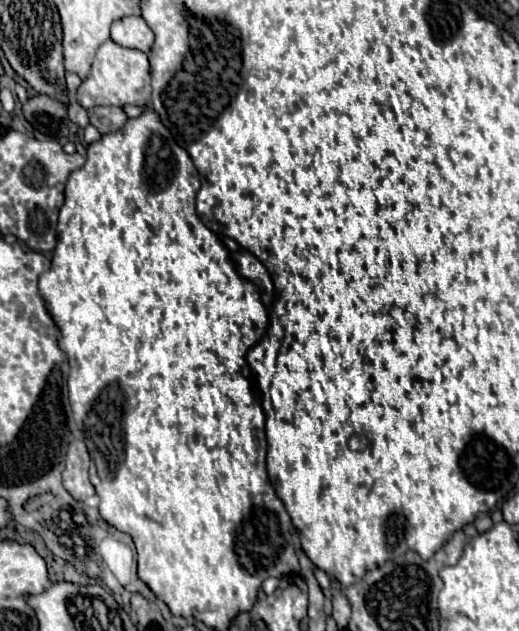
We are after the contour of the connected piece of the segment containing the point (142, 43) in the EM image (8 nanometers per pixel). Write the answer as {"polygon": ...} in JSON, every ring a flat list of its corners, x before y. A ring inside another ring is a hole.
{"polygon":[[126,16,112,24,112,40,120,46,148,54,154,44,154,32,150,32,150,26,142,20,142,16]]}

